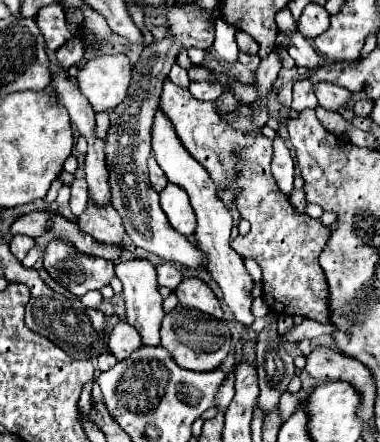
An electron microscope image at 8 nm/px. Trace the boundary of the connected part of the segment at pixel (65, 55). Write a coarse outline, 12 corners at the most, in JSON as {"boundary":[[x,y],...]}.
{"boundary":[[74,37],[56,51],[60,67],[70,69],[84,59],[84,49]]}

